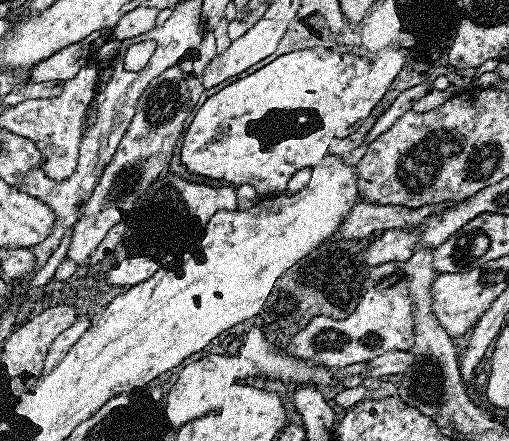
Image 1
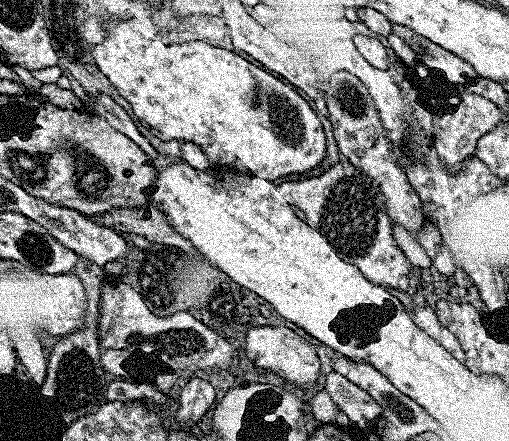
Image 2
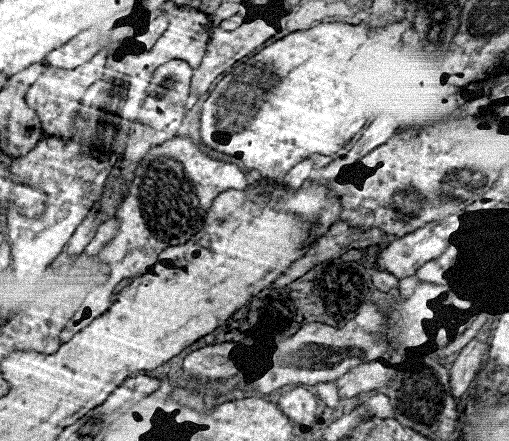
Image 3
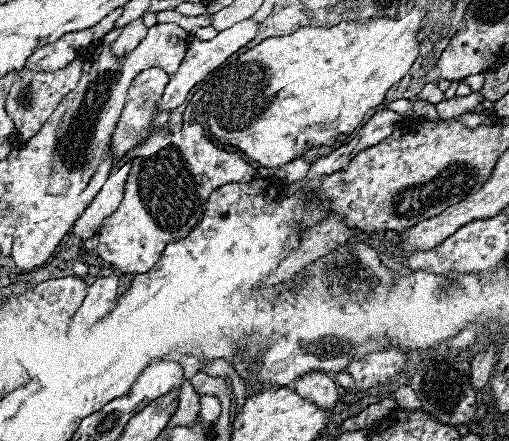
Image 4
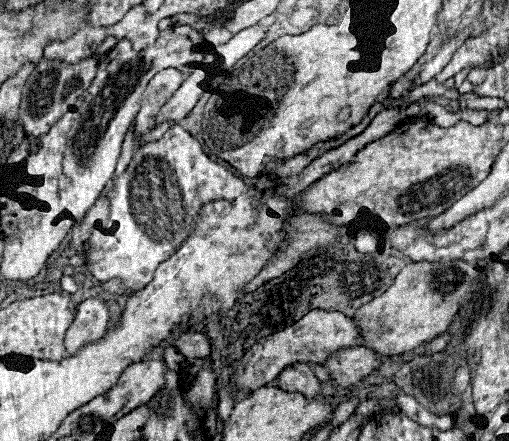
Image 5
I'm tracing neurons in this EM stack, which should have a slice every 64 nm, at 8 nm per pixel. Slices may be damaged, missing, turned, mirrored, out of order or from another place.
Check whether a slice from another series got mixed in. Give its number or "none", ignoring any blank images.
none

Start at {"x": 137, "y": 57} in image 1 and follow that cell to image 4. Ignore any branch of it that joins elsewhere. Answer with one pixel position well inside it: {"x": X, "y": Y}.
{"x": 132, "y": 34}

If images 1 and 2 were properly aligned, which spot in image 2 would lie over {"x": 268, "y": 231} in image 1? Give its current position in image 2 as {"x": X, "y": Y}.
{"x": 222, "y": 202}

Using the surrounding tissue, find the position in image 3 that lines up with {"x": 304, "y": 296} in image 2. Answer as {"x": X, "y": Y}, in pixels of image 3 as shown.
{"x": 193, "y": 310}

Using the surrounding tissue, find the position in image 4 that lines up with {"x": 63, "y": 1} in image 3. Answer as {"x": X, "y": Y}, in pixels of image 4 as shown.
{"x": 40, "y": 10}

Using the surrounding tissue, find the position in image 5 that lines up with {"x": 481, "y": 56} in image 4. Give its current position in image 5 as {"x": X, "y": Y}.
{"x": 487, "y": 51}

